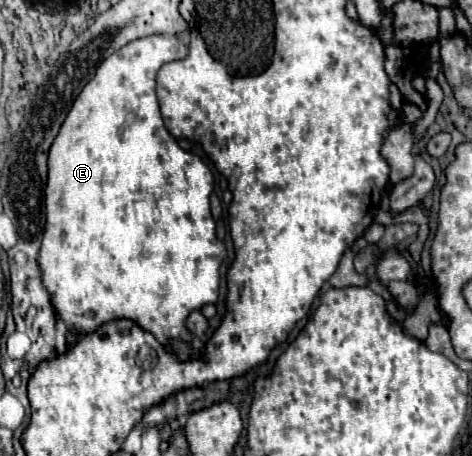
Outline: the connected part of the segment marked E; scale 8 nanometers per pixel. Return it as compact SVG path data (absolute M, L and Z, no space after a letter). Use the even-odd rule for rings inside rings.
M154 34L140 40L134 40L126 46L122 46L118 52L108 56L96 70L96 76L84 86L80 96L76 98L72 110L68 112L52 148L48 154L48 184L46 184L46 228L42 238L42 248L38 254L38 264L42 270L42 282L46 290L52 294L52 304L56 308L56 314L64 320L64 324L72 330L80 332L92 332L100 324L114 320L114 318L130 318L136 324L140 324L144 330L152 332L160 342L168 342L168 338L182 338L188 340L190 334L184 326L186 316L192 310L202 308L204 304L214 304L218 300L218 284L220 284L220 264L226 254L224 244L216 238L216 226L214 218L210 214L210 192L214 186L214 178L210 168L196 156L178 146L178 142L170 136L166 130L158 100L156 100L156 74L162 68L162 64L172 60L182 60L188 54L188 46L180 42L178 36L170 34Z

